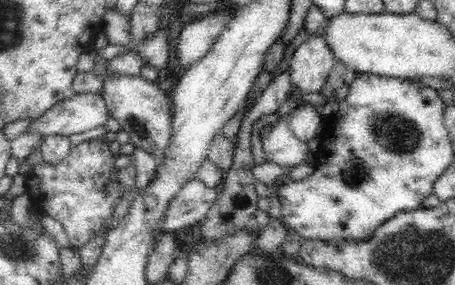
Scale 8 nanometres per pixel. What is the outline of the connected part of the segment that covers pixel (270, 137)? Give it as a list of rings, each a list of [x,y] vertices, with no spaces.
[[[288,115],[279,117],[279,121],[261,138],[266,161],[290,168],[305,162],[308,150],[305,142],[299,141],[288,124]]]

